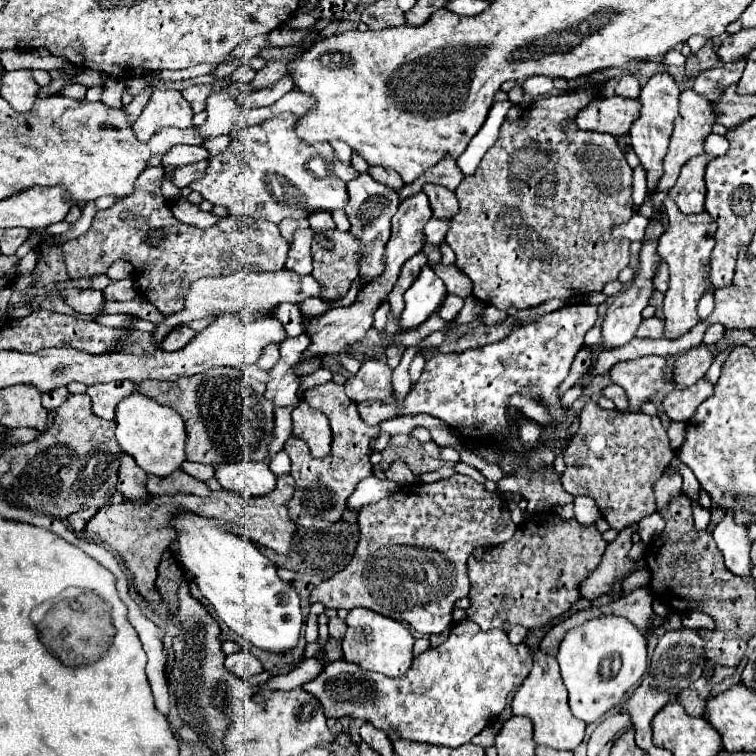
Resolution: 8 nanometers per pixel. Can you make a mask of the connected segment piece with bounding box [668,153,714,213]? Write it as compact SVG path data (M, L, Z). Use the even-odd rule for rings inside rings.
M708 153L692 157L682 167L674 189L668 191L682 213L700 213L700 211L704 211L704 197L706 197L704 169L712 159L714 157L708 155Z

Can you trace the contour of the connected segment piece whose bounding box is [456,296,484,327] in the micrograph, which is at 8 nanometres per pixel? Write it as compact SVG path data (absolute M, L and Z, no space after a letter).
M469 296L464 300L464 306L459 314L456 327L469 324L475 321L481 321L480 313L482 313L484 305L476 300L473 296Z

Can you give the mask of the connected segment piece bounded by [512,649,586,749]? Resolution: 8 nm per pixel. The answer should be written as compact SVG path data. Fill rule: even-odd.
M540 649L534 655L534 667L524 683L518 687L512 701L514 715L526 715L534 723L534 741L538 745L548 745L554 749L576 749L584 739L586 723L578 721L568 707L568 693L560 677L556 657L542 653Z

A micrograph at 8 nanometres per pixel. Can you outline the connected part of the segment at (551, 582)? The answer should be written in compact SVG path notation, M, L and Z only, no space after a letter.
M544 511L530 515L522 525L518 525L514 537L498 547L492 547L484 553L480 561L470 557L470 609L468 619L472 619L480 629L504 629L510 631L514 625L524 625L526 629L540 629L550 619L566 613L578 601L578 585L586 579L600 563L602 553L606 549L606 541L596 531L594 525L582 527L576 519L560 521L556 515Z

